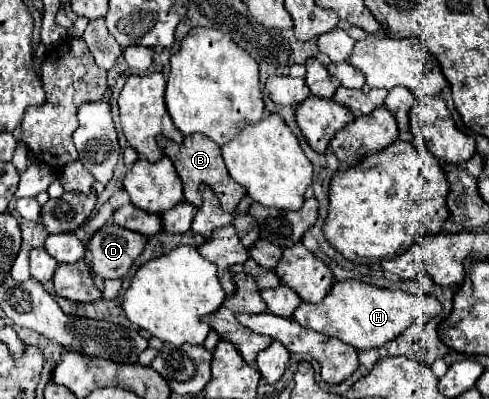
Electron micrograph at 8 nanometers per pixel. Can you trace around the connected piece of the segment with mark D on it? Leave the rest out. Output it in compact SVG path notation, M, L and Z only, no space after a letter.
M117 224L101 228L87 248L93 254L93 274L101 276L103 280L127 276L145 244L145 236L129 232Z

